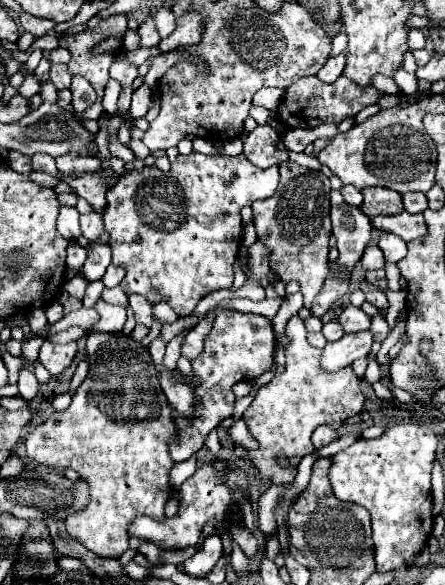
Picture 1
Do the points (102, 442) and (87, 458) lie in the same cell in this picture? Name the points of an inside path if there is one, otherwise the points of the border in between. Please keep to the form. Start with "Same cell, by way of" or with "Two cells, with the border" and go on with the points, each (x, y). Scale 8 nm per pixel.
Same cell, by way of (96, 452)

